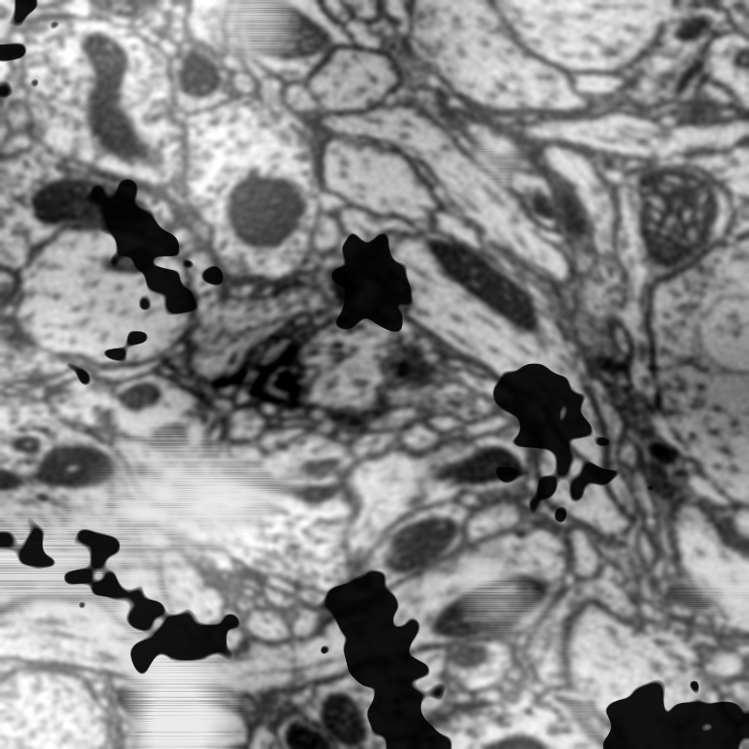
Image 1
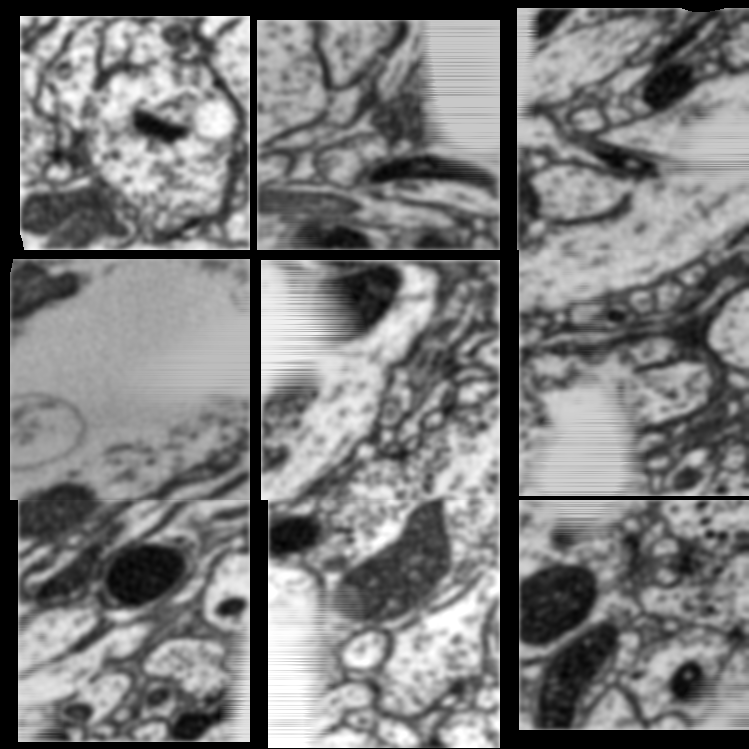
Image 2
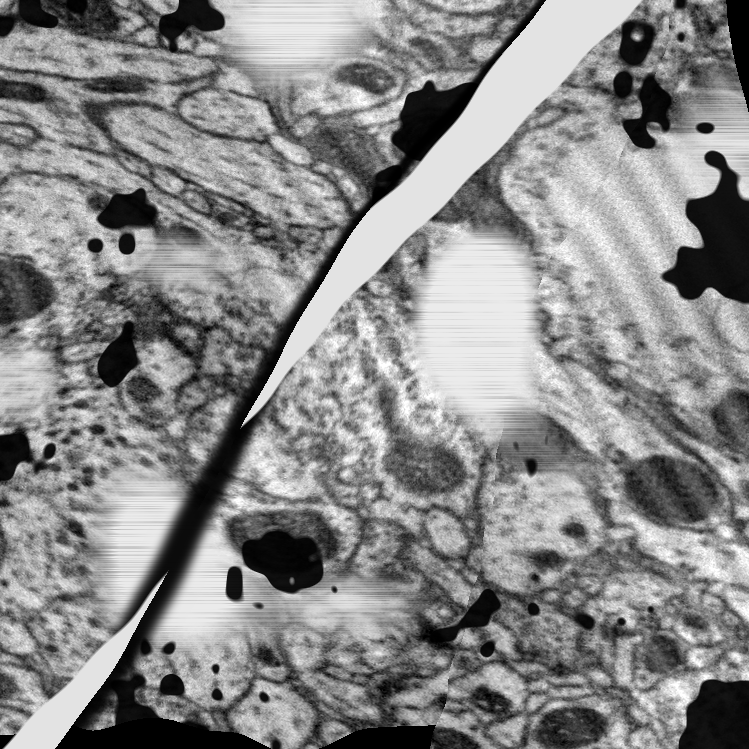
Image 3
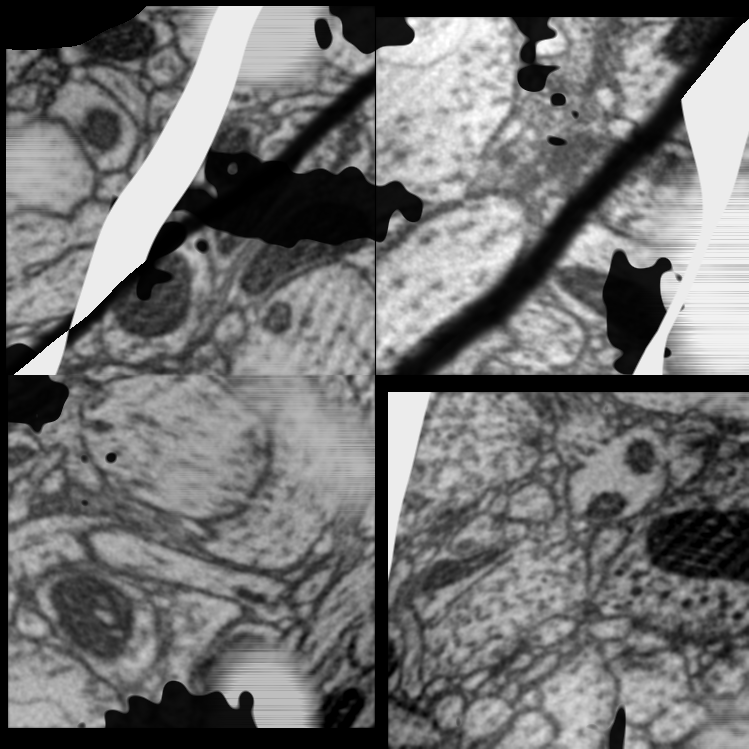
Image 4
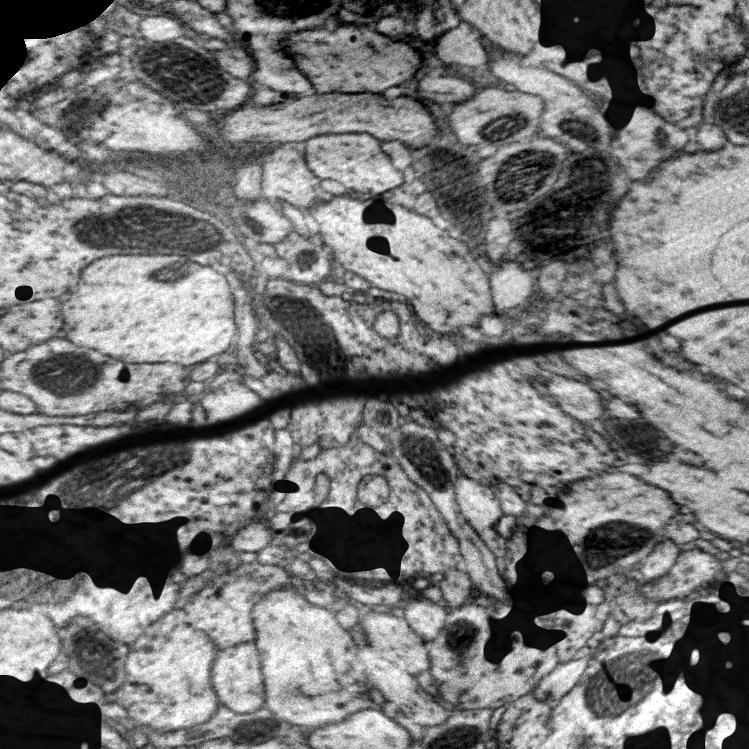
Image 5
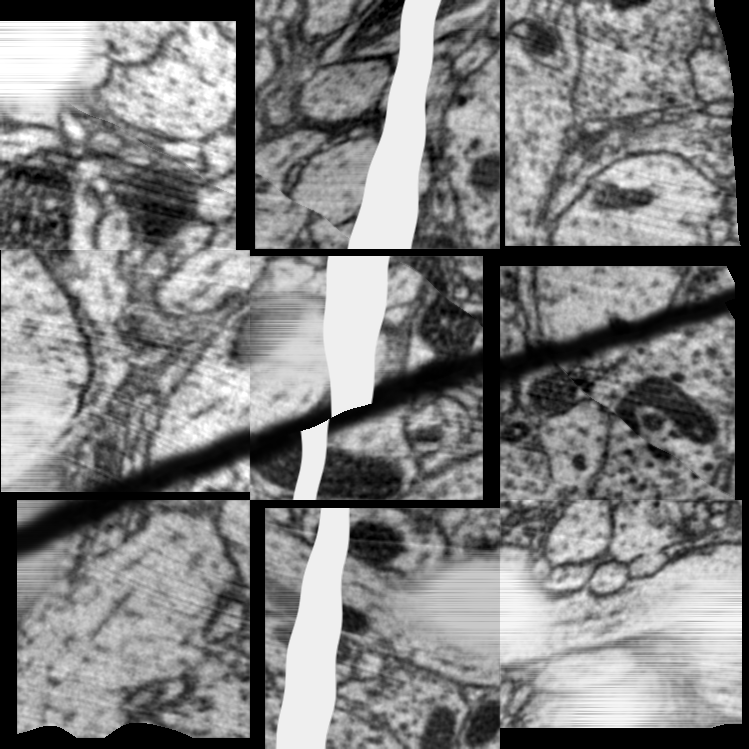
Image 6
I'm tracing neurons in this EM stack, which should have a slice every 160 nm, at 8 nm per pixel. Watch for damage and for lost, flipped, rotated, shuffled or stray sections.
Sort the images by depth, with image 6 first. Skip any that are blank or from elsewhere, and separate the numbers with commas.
6, 1, 4, 5, 3, 2

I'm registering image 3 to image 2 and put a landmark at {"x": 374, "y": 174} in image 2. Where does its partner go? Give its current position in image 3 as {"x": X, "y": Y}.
{"x": 367, "y": 73}

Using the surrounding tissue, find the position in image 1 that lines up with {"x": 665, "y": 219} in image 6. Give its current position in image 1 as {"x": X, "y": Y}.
{"x": 71, "y": 287}

